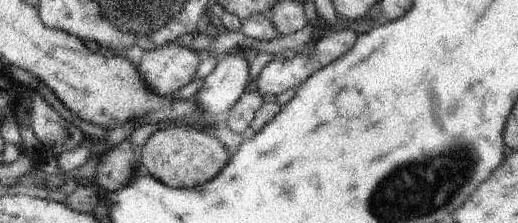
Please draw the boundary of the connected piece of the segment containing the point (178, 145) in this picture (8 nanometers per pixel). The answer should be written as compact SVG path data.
M162 126L149 136L138 153L139 162L150 176L173 189L202 186L214 180L231 159L222 141L214 134L192 127Z

